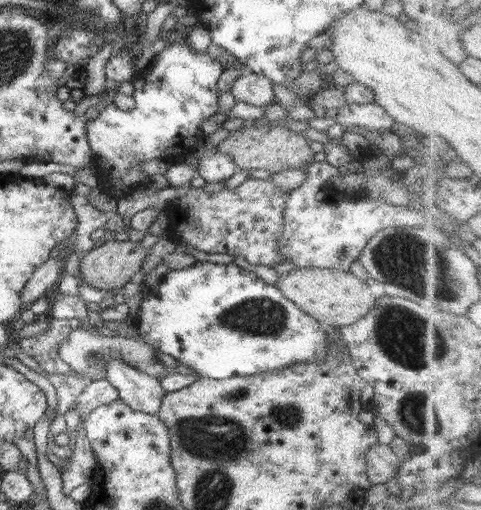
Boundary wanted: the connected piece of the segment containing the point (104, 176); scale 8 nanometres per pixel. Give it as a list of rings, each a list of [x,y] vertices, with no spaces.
[[[185,40],[169,42],[167,46],[155,54],[153,61],[147,66],[143,79],[145,81],[133,81],[135,105],[125,113],[113,109],[100,110],[96,119],[86,123],[87,141],[94,159],[89,165],[99,174],[105,192],[115,197],[121,194],[129,194],[135,188],[141,190],[147,187],[149,175],[141,170],[141,164],[150,159],[163,157],[175,157],[183,153],[194,151],[195,143],[204,137],[200,130],[201,124],[210,117],[217,115],[220,111],[218,97],[221,91],[217,88],[217,81],[223,73],[224,67],[221,63],[209,56],[207,51],[199,53],[185,44]]]

